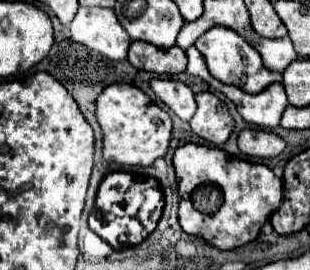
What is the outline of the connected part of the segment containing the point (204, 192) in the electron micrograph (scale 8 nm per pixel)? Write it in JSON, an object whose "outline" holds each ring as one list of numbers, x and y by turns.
{"outline":[[200,144,178,146,174,168,180,194,180,226,186,234,204,238,218,250,234,250,252,242,272,212,282,202,282,180,256,162,240,160,220,148]]}

